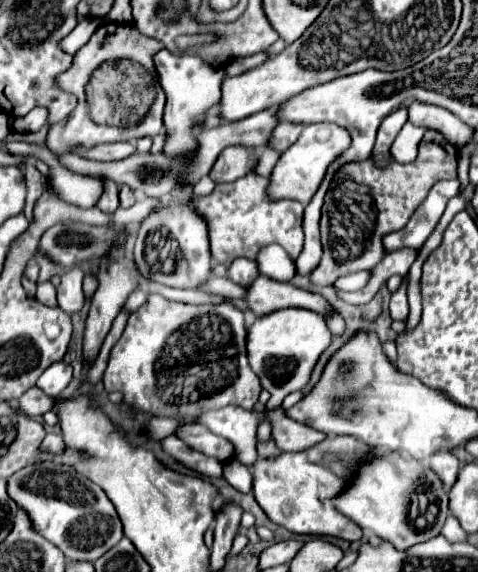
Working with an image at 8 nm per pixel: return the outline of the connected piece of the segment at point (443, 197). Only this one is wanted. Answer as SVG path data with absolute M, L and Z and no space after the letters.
M458 178L436 182L432 186L432 190L428 192L426 200L412 214L406 228L402 228L400 232L392 232L392 234L384 236L384 248L388 252L394 252L396 248L406 248L406 246L420 250L422 244L426 242L426 238L430 236L430 232L434 230L434 226L438 224L440 216L444 214L448 200L452 196L456 196L458 192L460 192Z

